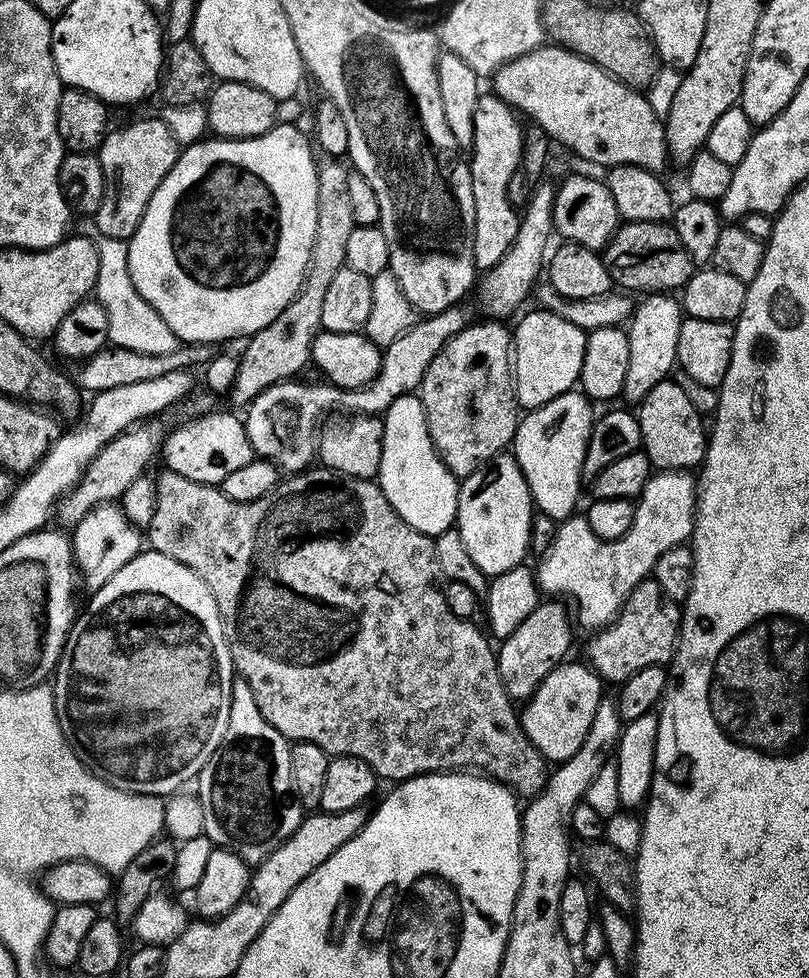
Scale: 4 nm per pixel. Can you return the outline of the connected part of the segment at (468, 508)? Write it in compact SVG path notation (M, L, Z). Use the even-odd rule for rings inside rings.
M505 450L499 456L490 458L478 470L459 481L458 510L454 527L460 531L462 543L466 545L466 554L470 554L474 566L491 578L511 568L519 568L525 563L524 555L529 555L532 542L532 517L534 505L526 478L518 466L515 455Z

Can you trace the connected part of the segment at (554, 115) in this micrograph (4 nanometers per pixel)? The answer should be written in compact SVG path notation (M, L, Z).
M541 46L506 62L490 83L491 91L509 108L542 126L549 141L565 144L592 164L633 164L657 174L670 164L664 121L656 117L645 93L628 88L585 56L559 46Z

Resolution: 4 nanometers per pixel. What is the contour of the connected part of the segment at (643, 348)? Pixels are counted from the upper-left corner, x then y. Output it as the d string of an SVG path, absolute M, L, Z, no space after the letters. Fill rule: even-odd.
M654 292L645 295L641 300L644 301L641 304L639 301L633 307L630 323L626 328L630 342L630 363L626 365L626 382L622 396L623 399L628 399L627 403L632 406L639 406L646 394L650 394L654 386L658 386L658 382L673 375L677 367L678 330L686 318L681 301L675 295Z

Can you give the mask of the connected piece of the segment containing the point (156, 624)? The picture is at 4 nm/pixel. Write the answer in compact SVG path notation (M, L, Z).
M151 550L141 551L139 556L135 556L130 562L126 562L126 566L122 566L122 570L118 570L118 574L114 574L114 578L110 578L110 582L106 582L106 586L102 586L96 592L91 593L88 605L83 605L82 611L72 621L72 628L68 631L68 640L64 644L64 653L60 655L60 661L56 664L54 673L54 691L56 694L56 713L58 714L58 722L62 726L62 734L68 740L68 744L76 752L76 756L88 769L95 774L101 776L107 784L113 784L116 788L121 788L127 792L141 792L147 796L167 797L169 794L175 793L177 790L183 789L184 783L195 781L201 770L206 766L206 762L218 750L218 746L222 742L222 738L226 734L226 726L230 722L230 698L232 697L232 682L234 679L234 669L232 666L232 655L228 649L228 640L224 636L224 619L220 617L218 606L214 602L214 594L210 594L210 586L206 586L206 582L202 582L202 578L194 570L190 570L182 562L178 562L174 558L170 558L161 552Z

